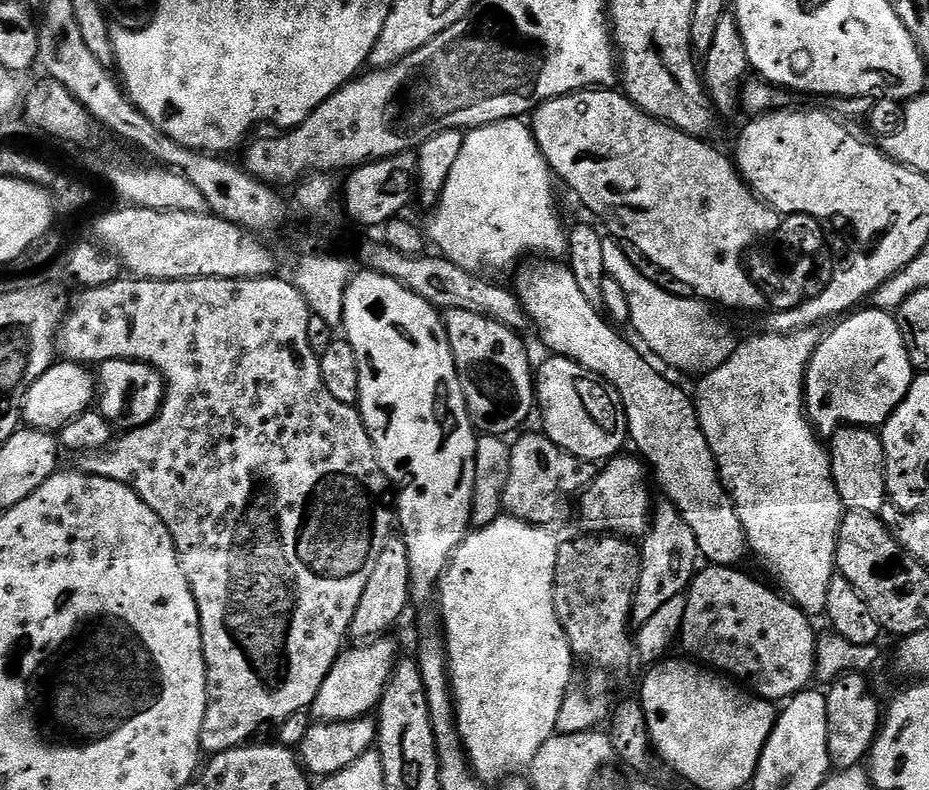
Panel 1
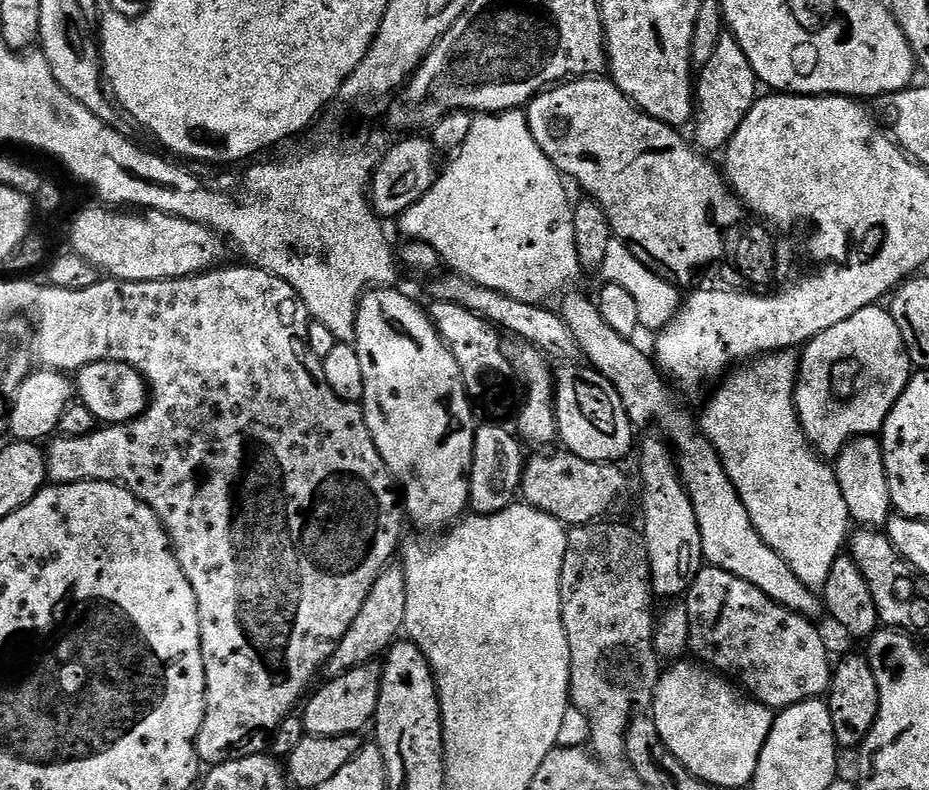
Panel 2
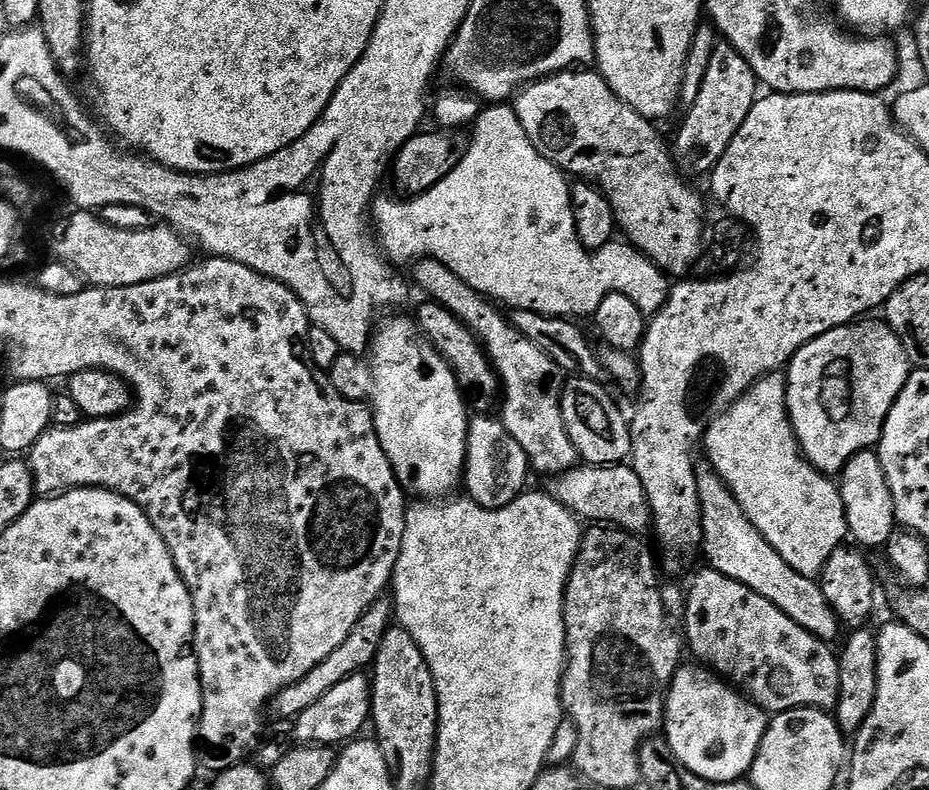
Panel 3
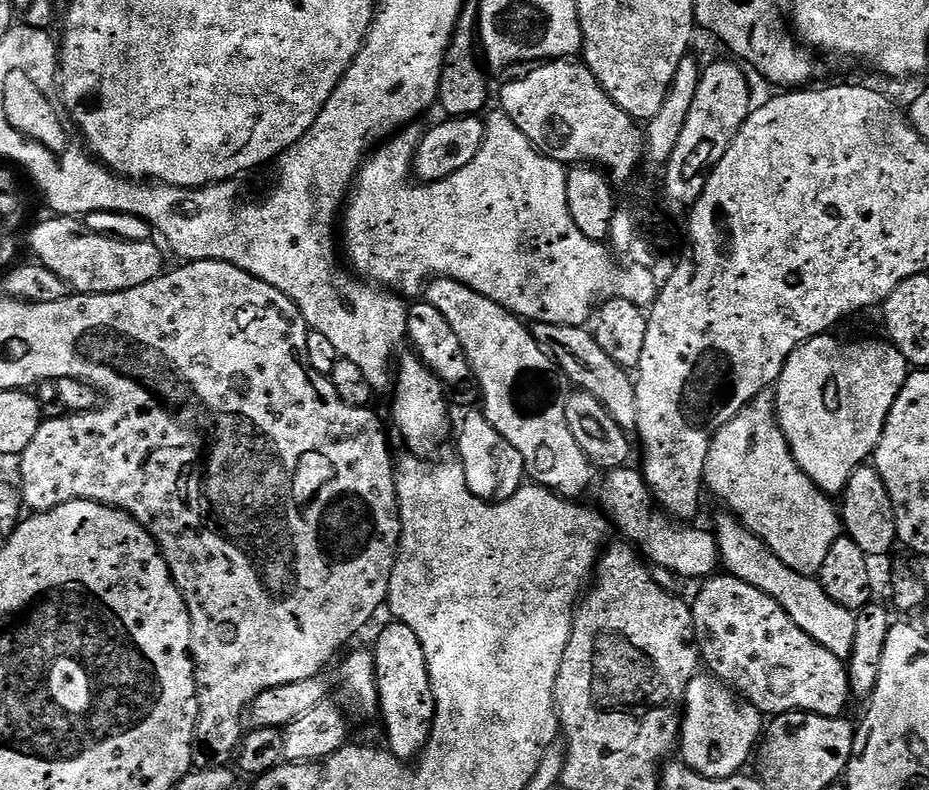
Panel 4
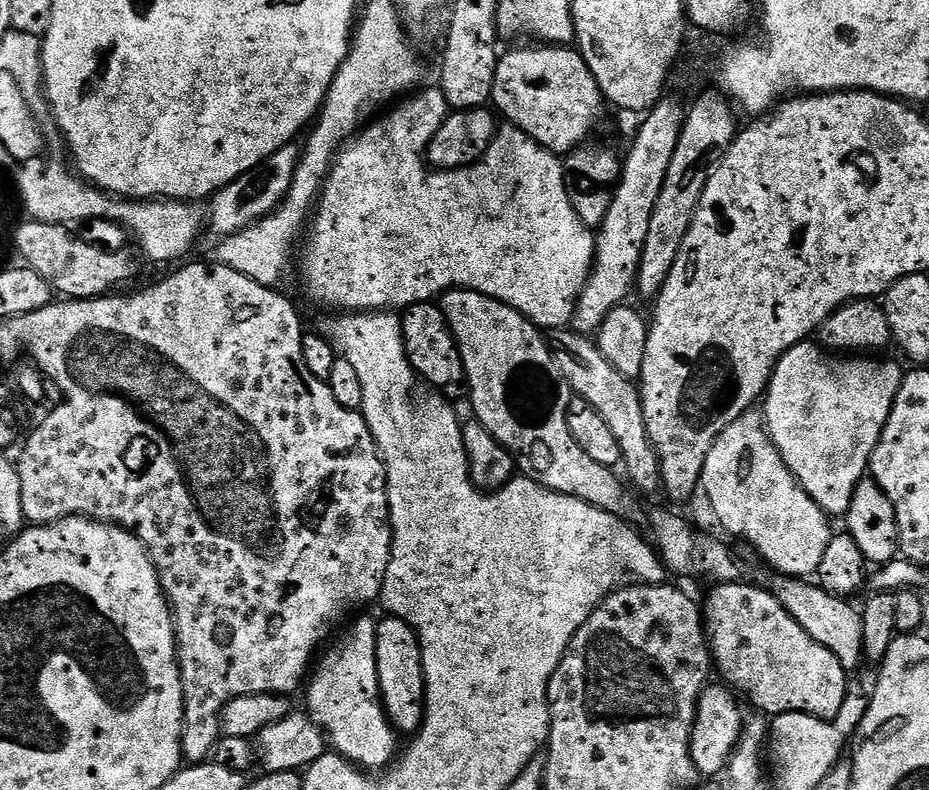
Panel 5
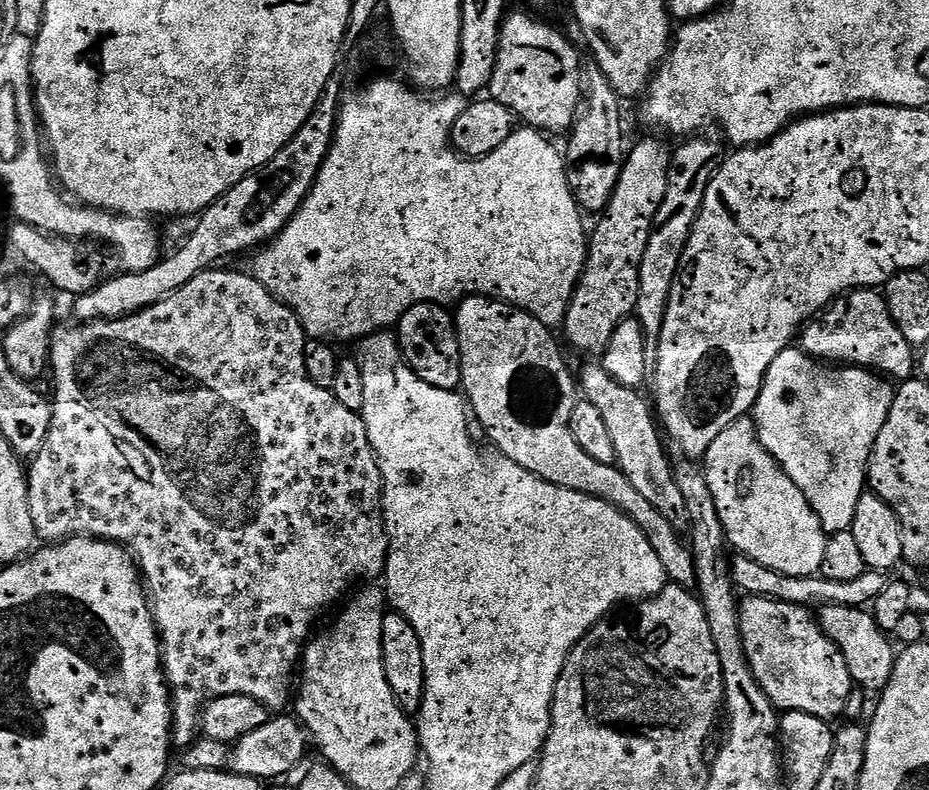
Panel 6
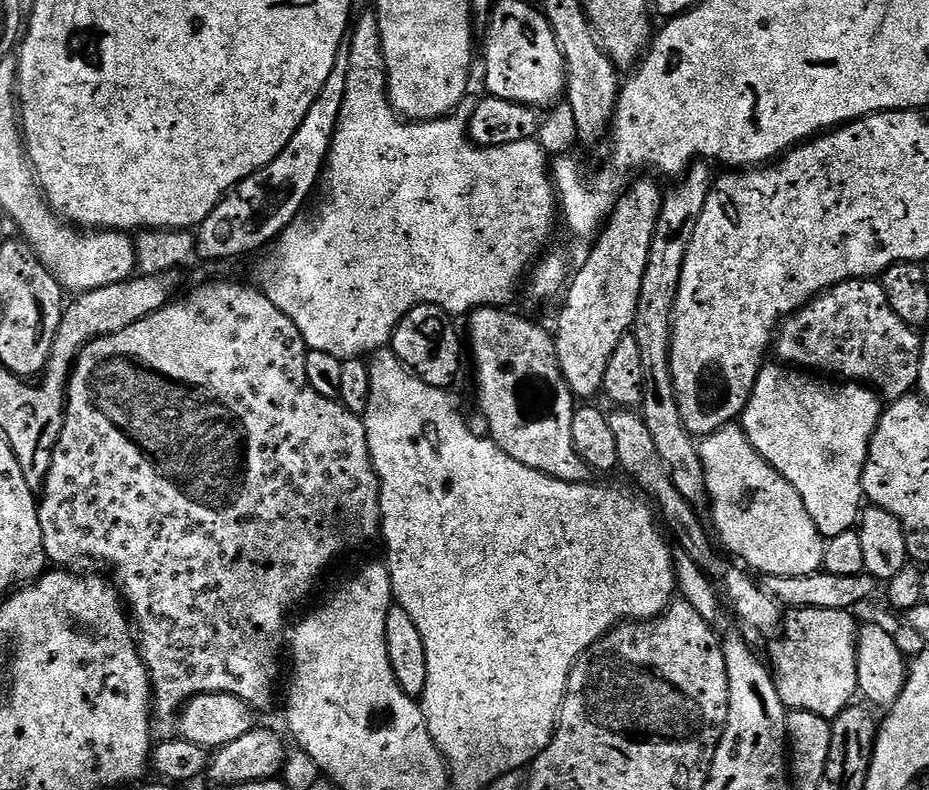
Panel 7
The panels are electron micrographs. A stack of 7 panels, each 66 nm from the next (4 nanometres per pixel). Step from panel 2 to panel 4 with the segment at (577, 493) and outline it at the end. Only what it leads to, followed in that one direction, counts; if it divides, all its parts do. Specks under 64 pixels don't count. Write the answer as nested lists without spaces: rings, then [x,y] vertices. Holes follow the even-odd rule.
[[[625,466],[611,469],[605,476],[608,477],[605,478],[604,489],[600,492],[601,506],[599,505],[603,515],[614,525],[615,531],[617,528],[624,535],[621,537],[635,545],[657,569],[665,568],[676,576],[685,576],[688,580],[700,582],[721,567],[715,535],[709,529],[707,532],[704,528],[692,528],[696,526],[673,520],[656,503],[644,481],[643,471],[636,469],[635,472],[632,466]]]

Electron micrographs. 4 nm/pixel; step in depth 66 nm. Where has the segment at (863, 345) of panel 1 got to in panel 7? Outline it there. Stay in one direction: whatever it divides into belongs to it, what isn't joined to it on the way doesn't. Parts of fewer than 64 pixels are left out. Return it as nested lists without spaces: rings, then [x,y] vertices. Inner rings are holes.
[[[780,362],[765,363],[758,374],[748,405],[743,410],[742,427],[760,457],[774,466],[774,470],[778,470],[778,474],[782,474],[782,478],[794,486],[794,490],[798,490],[821,536],[831,538],[857,527],[865,499],[864,467],[868,448],[872,445],[872,435],[880,425],[882,400],[871,387],[862,384],[823,384],[820,381],[823,379],[807,380],[804,376],[807,375],[801,374],[795,367]]]

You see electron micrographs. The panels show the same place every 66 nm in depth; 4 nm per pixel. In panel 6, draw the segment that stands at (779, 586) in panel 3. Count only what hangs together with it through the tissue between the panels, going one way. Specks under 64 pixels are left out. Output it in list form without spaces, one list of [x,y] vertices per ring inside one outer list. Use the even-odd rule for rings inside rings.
[[[826,604],[819,609],[818,623],[820,629],[838,646],[842,658],[846,658],[846,670],[850,670],[853,685],[864,690],[880,690],[890,682],[898,652],[889,633],[881,631],[871,611]]]

